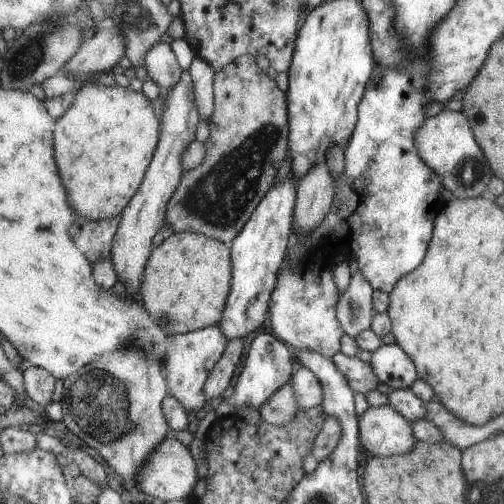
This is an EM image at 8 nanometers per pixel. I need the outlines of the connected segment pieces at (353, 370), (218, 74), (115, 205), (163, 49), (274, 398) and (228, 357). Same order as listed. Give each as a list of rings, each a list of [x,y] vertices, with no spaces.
[[[337,352],[330,359],[354,393],[365,394],[381,383],[368,362],[362,362],[356,357],[345,356],[340,352]]]
[[[241,55],[222,69],[214,71],[212,95],[213,110],[207,120],[209,134],[202,143],[205,149],[203,162],[180,176],[179,186],[168,200],[165,222],[175,233],[199,233],[227,243],[235,238],[251,218],[252,212],[267,194],[267,188],[273,184],[273,176],[277,174],[285,152],[288,152],[288,114],[285,114],[288,112],[288,104],[285,104],[286,94],[255,64],[251,55]]]
[[[87,81],[76,90],[71,108],[56,119],[54,147],[77,216],[102,221],[123,214],[147,173],[153,148],[159,142],[159,128],[151,101],[129,86],[107,87]]]
[[[166,43],[153,44],[142,63],[146,68],[147,77],[165,91],[179,80],[183,71],[177,64],[171,47]]]
[[[289,384],[277,389],[273,395],[269,395],[266,402],[261,403],[257,410],[261,420],[279,426],[288,423],[301,408],[296,406]]]
[[[233,339],[227,342],[220,359],[215,366],[209,371],[206,381],[202,386],[202,393],[205,398],[215,398],[227,388],[231,374],[243,354],[243,342],[241,339]]]

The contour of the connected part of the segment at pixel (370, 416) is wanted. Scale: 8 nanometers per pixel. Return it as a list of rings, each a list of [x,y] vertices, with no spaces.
[[[389,405],[367,407],[358,419],[358,444],[372,455],[402,455],[417,442],[410,421]]]

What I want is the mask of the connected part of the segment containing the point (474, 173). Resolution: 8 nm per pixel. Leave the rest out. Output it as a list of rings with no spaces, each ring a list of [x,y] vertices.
[[[442,109],[435,116],[425,118],[421,128],[415,132],[415,146],[424,163],[440,176],[442,191],[449,192],[453,199],[479,197],[487,188],[492,168],[489,168],[468,117],[462,111]]]

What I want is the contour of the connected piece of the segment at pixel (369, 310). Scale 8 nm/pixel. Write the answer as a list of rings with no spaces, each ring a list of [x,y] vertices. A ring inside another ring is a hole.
[[[358,270],[350,274],[343,294],[336,301],[336,319],[343,332],[353,337],[369,328],[371,317],[376,313],[372,307],[372,288]]]

